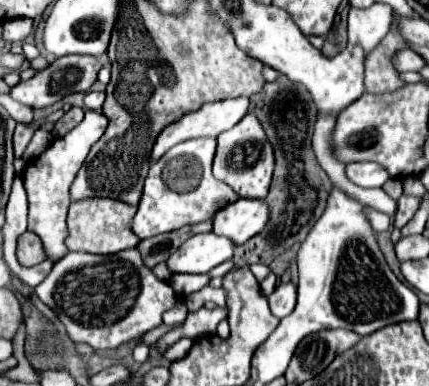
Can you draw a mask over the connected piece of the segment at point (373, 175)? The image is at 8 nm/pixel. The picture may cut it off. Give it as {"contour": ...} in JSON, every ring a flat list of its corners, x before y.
{"contour":[[375,162,347,164,345,174,353,184,357,184,361,188,381,188,389,180,389,174,385,172,385,168,381,168]]}

